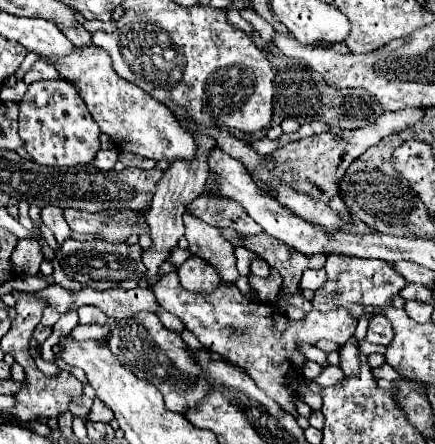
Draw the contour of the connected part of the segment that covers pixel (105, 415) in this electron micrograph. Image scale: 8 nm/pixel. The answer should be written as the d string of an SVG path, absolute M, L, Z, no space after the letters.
M95 399L93 407L91 407L91 415L87 419L89 421L111 421L113 419L113 411L109 411L109 407L105 407L105 403Z

